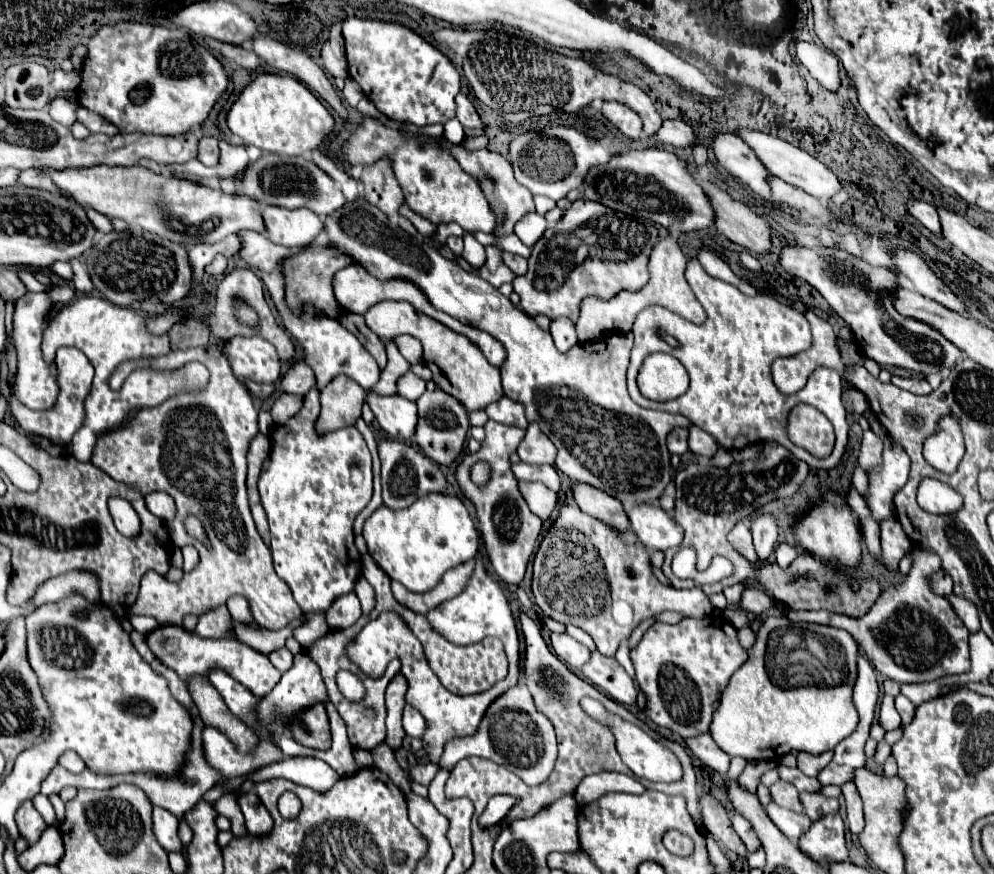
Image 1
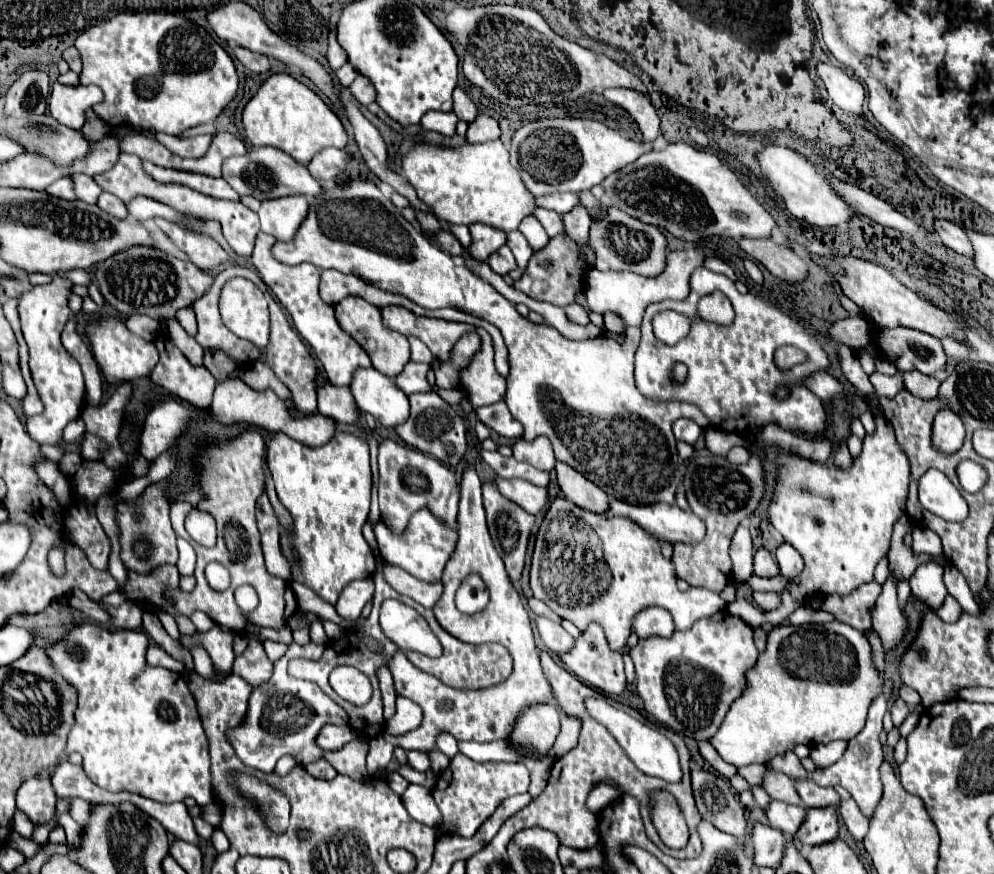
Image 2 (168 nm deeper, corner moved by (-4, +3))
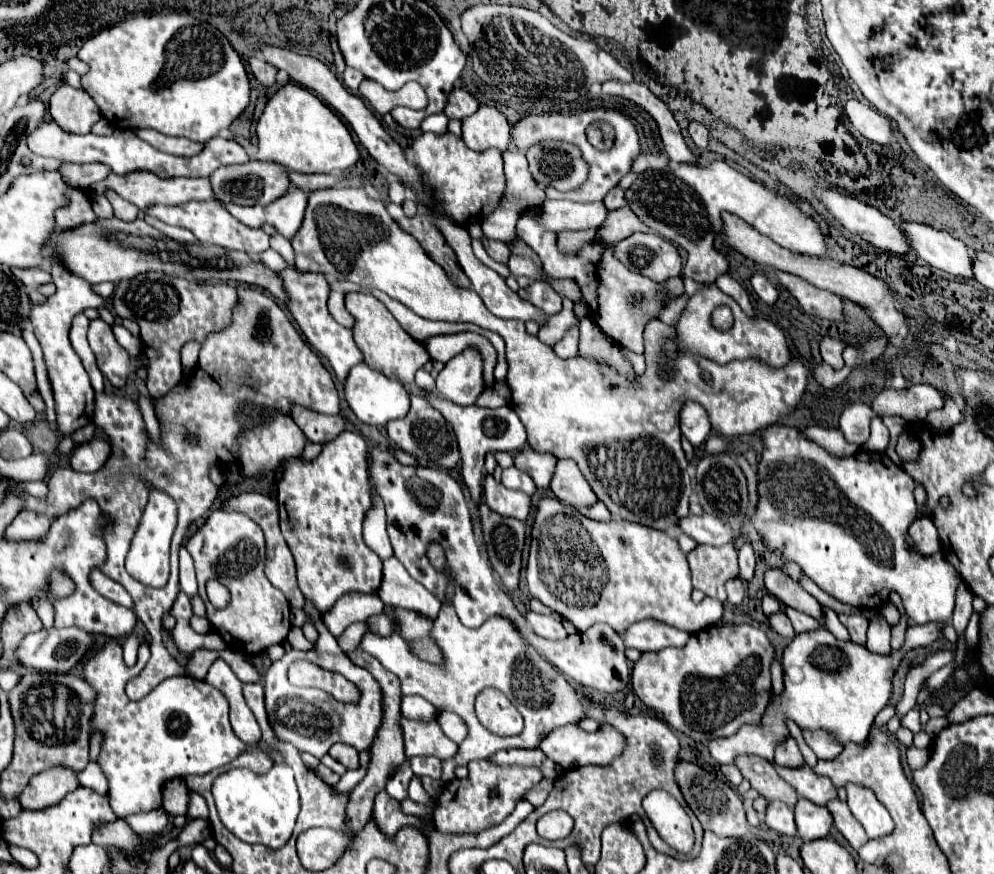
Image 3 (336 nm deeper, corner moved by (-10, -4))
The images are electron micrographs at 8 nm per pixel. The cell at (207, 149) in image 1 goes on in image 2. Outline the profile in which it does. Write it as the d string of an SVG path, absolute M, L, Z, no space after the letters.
M156 133L156 139L160 143L164 143L166 149L170 149L172 153L180 155L180 157L200 157L202 153L208 151L208 145L212 141L210 135L198 135L198 137L172 137L166 133Z

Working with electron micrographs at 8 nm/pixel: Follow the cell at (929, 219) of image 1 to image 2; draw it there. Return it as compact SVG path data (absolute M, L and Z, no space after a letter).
M938 219L938 221L934 223L934 231L936 231L938 237L942 239L942 243L944 243L946 247L950 247L952 251L956 251L956 253L960 253L960 255L966 255L966 257L970 257L970 259L974 257L972 247L970 247L970 239L968 239L968 235L966 235L966 231L964 231L962 227L958 227L958 225L950 223L950 221Z

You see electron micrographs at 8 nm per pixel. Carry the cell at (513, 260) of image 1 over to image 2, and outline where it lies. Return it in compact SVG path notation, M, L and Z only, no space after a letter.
M506 245L500 247L498 251L494 251L494 255L490 255L490 259L488 259L486 263L488 263L490 269L492 269L494 273L498 273L498 275L506 275L508 271L516 269L514 255L512 255L512 251L510 251Z

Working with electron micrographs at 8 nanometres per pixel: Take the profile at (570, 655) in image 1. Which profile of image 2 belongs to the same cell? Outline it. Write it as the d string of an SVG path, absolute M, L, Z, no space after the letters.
M536 617L534 619L536 627L538 627L538 633L540 633L540 639L544 641L544 645L552 651L552 653L564 653L572 647L574 639L564 631L564 627L560 623L554 623L546 617Z

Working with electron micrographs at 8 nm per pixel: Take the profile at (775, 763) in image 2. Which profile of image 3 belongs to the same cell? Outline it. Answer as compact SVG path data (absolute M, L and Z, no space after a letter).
M788 738L788 742L782 742L780 748L776 748L776 760L778 766L786 766L786 768L800 768L804 766L804 758L796 746L794 738Z

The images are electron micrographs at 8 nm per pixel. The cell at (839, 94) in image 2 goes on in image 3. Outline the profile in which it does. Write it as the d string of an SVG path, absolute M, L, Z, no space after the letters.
M860 100L844 102L844 112L850 124L868 140L876 144L890 144L892 142L892 124L886 116L880 116L870 104L862 104Z

